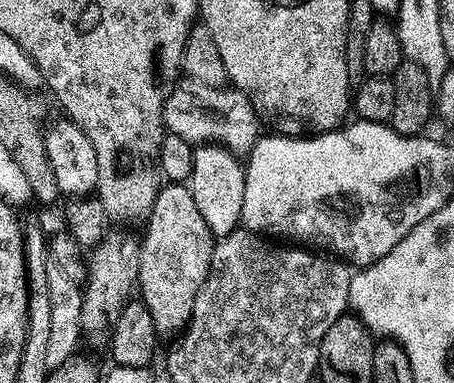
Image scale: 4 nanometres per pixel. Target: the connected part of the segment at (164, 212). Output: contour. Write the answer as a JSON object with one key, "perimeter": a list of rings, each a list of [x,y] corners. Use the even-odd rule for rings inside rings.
{"perimeter":[[[184,184],[161,185],[146,225],[140,238],[138,296],[150,308],[150,316],[154,316],[157,335],[176,336],[190,322],[195,297],[211,272],[214,239],[198,212],[198,204],[194,204],[191,189]]]}

